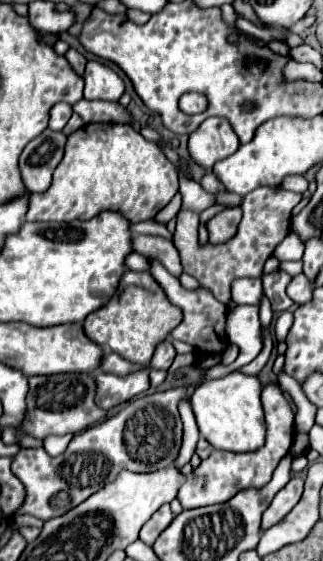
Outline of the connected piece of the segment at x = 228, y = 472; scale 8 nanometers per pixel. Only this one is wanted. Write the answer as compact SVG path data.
M275 382L263 386L261 404L263 404L265 426L267 426L265 444L259 450L255 450L255 452L243 452L243 454L219 452L219 450L211 452L209 458L201 460L201 464L191 472L191 476L179 488L177 498L179 498L183 508L201 508L201 506L221 504L221 502L227 502L229 498L233 498L239 490L263 488L271 480L273 470L277 468L281 458L285 454L289 454L289 448L293 444L293 438L295 438L293 418L295 418L295 414L291 410L287 398L283 396L279 384L275 384Z

